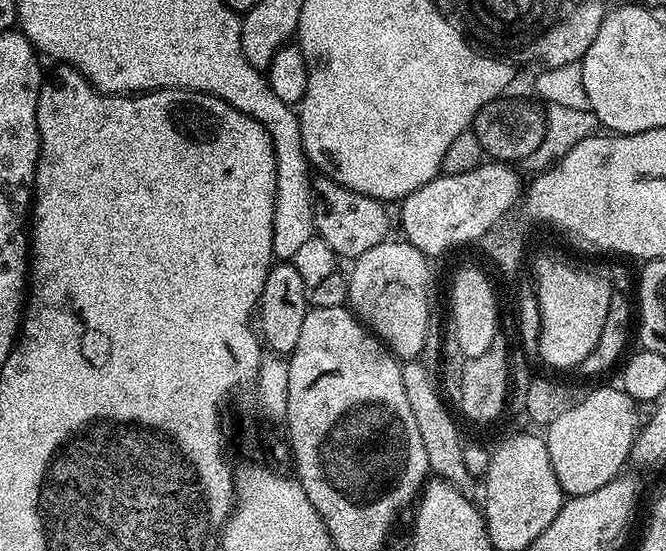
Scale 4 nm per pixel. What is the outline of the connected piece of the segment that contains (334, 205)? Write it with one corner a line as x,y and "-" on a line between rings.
317,175
312,182
312,201
314,202
314,226
316,227
316,235
322,237
326,242
326,246
330,246
330,250
334,250
337,257
355,258
366,254
366,250
374,250
374,246
384,243
389,239
388,232
388,212
385,201
375,200
366,194
358,194
354,190
350,190
346,186
342,186
338,182
334,182
329,176

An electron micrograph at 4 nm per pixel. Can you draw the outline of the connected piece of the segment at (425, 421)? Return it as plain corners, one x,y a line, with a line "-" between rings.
419,359
407,361
407,363
405,363
403,367
401,367
400,373
402,374
402,386
406,386
406,399
410,401
410,411
414,413
414,422
418,422
418,435
422,437
422,446
426,446
426,458
428,459
428,466
429,469
431,470
431,473
435,477
438,477
439,479
445,480
446,482
450,482
452,485
455,486
455,488
458,489
458,491
460,491
460,493
462,493
462,495
471,497
473,495
472,487
474,487
475,484
477,487
478,480
477,477
474,477
470,474
470,470
466,470
466,462
464,461
465,441
463,439
460,440
460,428
458,425
456,425
457,417
454,415
454,412
453,412
454,417
452,417
451,410
448,409
446,405
444,405
444,400
442,397
440,397
440,388
438,385
436,385
436,380
435,380
437,379
437,377
430,370
426,370
426,366
421,364

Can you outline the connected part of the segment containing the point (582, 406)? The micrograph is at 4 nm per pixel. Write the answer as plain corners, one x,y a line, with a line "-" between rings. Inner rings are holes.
619,386
596,388
589,396
581,395
574,406
547,425
550,466
554,466
565,497
590,494
621,475
623,468
620,467
629,463
638,431
636,407
637,401
630,399

